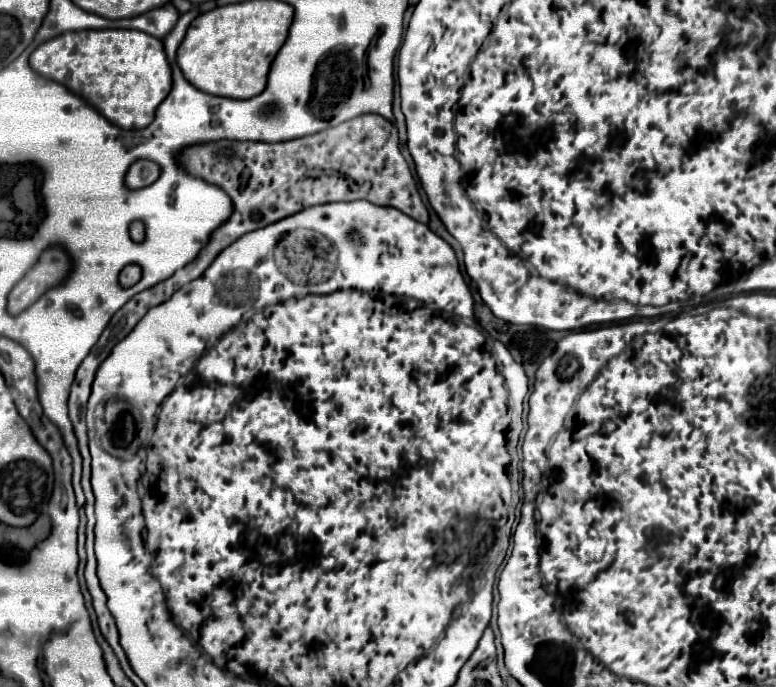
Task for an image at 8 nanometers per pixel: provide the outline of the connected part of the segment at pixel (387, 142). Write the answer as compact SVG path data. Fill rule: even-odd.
M365 114L359 118L353 118L349 122L343 122L335 128L327 128L323 132L289 140L289 142L247 142L247 140L221 140L221 142L205 142L205 144L193 144L181 150L177 156L177 162L185 168L187 174L195 178L203 178L209 184L215 184L223 188L229 198L235 204L235 214L229 218L227 224L223 224L219 230L213 232L209 244L201 250L199 260L193 260L185 268L177 270L169 280L163 280L155 284L149 290L143 290L135 294L107 324L105 332L101 334L99 342L91 348L87 358L77 370L75 382L71 386L69 396L69 418L75 428L75 436L79 440L79 452L83 456L83 490L87 496L85 502L85 514L87 514L87 566L85 566L85 582L89 588L89 594L93 596L93 608L97 614L97 622L101 628L101 634L117 654L121 664L129 664L127 656L119 644L119 630L115 624L115 618L111 616L105 600L105 592L99 586L99 578L95 574L95 558L93 558L93 492L89 484L89 472L91 472L91 456L87 448L87 426L85 426L85 408L91 394L91 384L95 380L95 374L103 360L109 356L113 346L121 342L135 324L145 316L145 312L153 306L159 306L167 302L183 284L199 278L205 268L215 260L215 256L233 244L239 236L265 228L267 224L273 224L281 218L287 218L295 212L301 212L307 206L317 206L325 202L351 202L351 200L369 200L377 206L393 206L411 218L427 224L429 212L419 196L415 178L405 162L405 158L399 152L397 146L397 128L377 114ZM231 148L233 158L225 158L223 150Z

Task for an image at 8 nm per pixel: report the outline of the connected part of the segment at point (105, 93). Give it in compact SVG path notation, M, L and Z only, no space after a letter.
M79 30L43 42L31 56L31 68L63 84L123 130L141 130L153 122L155 108L171 90L171 68L163 42L135 30Z

